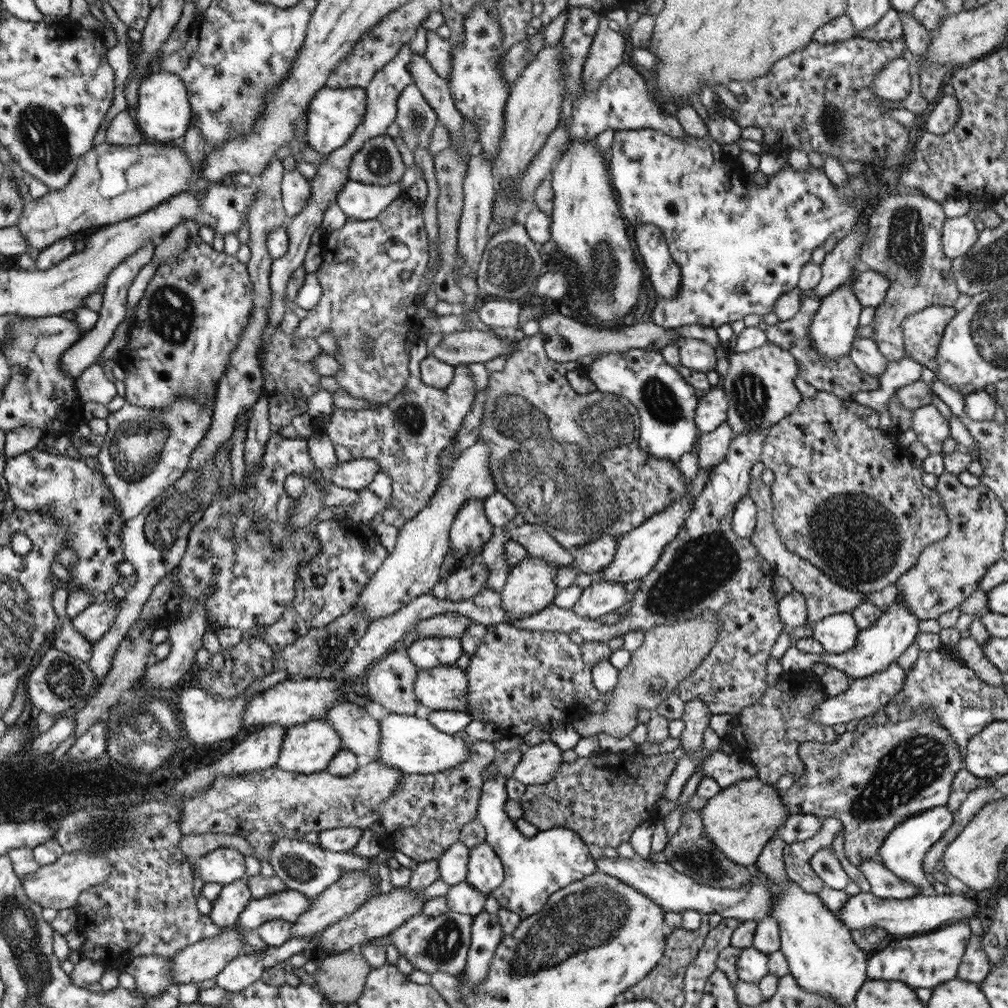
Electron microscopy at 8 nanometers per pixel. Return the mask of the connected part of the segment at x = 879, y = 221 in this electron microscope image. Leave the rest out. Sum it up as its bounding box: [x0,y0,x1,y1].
[859,192,960,361]

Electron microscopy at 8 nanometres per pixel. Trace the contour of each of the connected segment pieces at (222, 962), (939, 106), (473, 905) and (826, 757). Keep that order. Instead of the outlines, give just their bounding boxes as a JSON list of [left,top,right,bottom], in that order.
[[172,927,246,987],[921,95,961,134],[445,881,487,918],[782,710,965,869]]

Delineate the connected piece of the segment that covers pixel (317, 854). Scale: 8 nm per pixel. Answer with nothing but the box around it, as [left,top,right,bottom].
[271,838,370,899]

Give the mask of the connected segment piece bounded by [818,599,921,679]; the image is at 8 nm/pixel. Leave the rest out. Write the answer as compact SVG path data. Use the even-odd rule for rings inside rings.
M894 599L892 604L888 604L888 609L878 617L878 621L874 622L874 625L858 633L858 638L852 649L837 655L824 652L822 655L818 655L819 661L832 668L842 670L849 679L877 674L892 663L896 663L899 656L914 642L918 628L920 628L920 621L904 601Z

